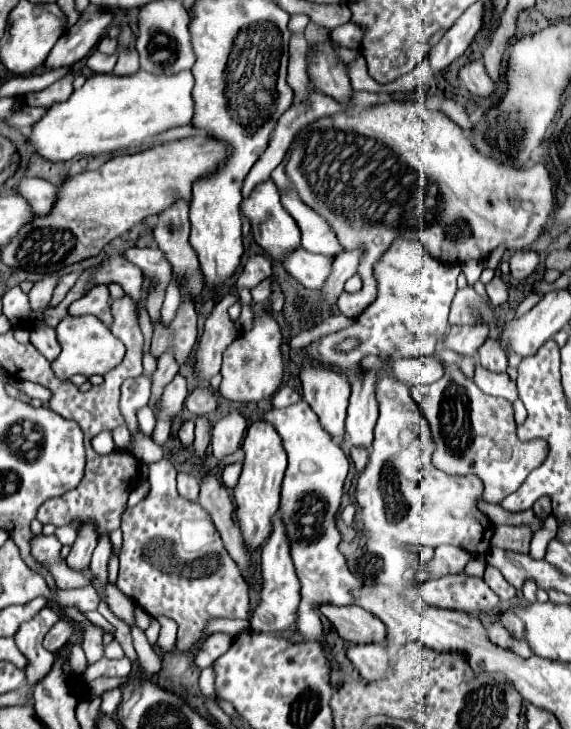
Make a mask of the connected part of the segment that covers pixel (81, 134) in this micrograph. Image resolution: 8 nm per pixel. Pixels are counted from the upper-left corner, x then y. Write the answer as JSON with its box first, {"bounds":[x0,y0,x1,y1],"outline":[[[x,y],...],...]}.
{"bounds":[29,71,193,161],"outline":[[[137,71],[135,75],[91,75],[85,85],[63,103],[51,105],[43,119],[35,123],[29,141],[33,149],[49,161],[69,161],[81,155],[125,151],[157,137],[173,127],[189,125],[193,117],[193,73],[155,75]]]}

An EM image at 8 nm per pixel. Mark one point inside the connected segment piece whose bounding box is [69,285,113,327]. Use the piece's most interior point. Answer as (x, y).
(96, 302)

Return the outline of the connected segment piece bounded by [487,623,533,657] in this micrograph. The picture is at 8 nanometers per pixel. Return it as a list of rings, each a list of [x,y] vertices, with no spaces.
[[[491,623],[487,627],[487,631],[489,631],[489,639],[495,645],[505,647],[505,649],[511,649],[511,651],[515,651],[521,657],[531,657],[533,655],[533,651],[529,649],[529,645],[525,645],[523,639],[513,637],[513,633],[509,633],[509,629],[505,629],[501,623]]]

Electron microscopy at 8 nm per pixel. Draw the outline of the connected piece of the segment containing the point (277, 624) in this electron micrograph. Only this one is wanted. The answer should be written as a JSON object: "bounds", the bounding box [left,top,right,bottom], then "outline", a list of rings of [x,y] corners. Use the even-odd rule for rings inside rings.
{"bounds":[251,511,301,633],"outline":[[[279,511],[273,515],[273,531],[271,531],[267,543],[263,545],[263,553],[261,553],[261,583],[263,583],[261,603],[255,609],[255,613],[251,615],[251,629],[279,633],[295,623],[295,613],[297,613],[297,605],[301,599],[299,597],[301,585],[299,585],[297,573],[293,569],[293,559],[289,557],[289,539],[287,539],[285,523],[281,521]]]}

